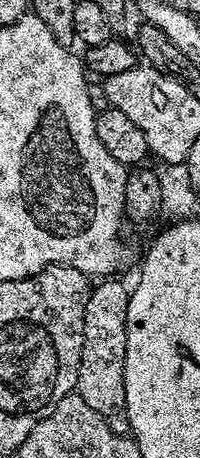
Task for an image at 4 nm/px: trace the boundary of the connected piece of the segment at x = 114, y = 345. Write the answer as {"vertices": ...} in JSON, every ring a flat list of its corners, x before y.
{"vertices":[[106,277,93,288,84,313,84,345,80,353,80,369,76,393,84,397,84,405,96,409,114,433,130,435,128,397,124,389,126,376,126,342,128,333,128,301,131,288,121,283,121,278]]}

